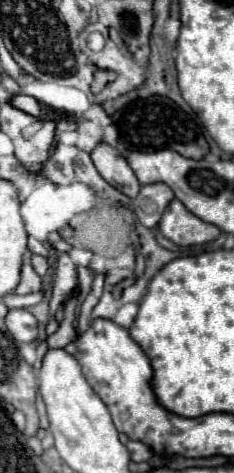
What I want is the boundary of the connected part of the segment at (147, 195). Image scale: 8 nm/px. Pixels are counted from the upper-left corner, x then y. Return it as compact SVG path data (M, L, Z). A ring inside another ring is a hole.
M167 184L141 186L139 196L133 200L133 208L139 222L147 228L155 228L163 216L163 210L169 206L173 198L175 194Z

